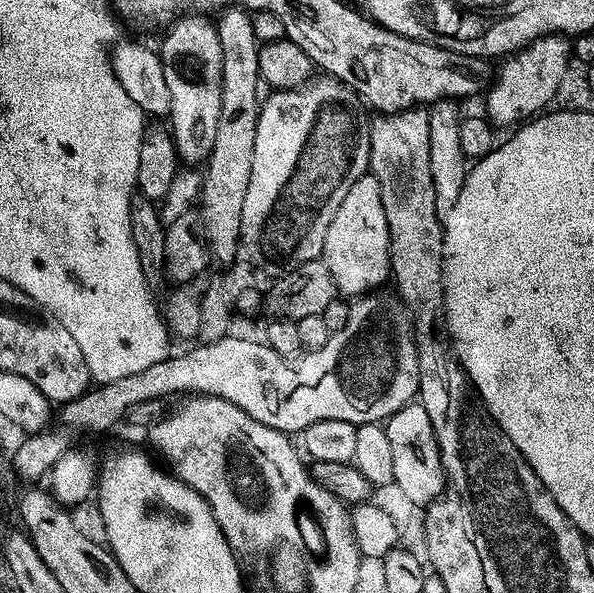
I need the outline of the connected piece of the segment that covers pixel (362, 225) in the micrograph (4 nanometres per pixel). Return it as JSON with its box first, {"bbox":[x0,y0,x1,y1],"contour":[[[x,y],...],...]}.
{"bbox":[323,173,390,299],"contour":[[[364,173],[347,193],[347,199],[343,199],[327,233],[323,260],[335,279],[338,294],[349,299],[380,290],[384,286],[381,284],[390,280],[389,223],[383,209],[379,179],[375,179],[373,173]]]}

